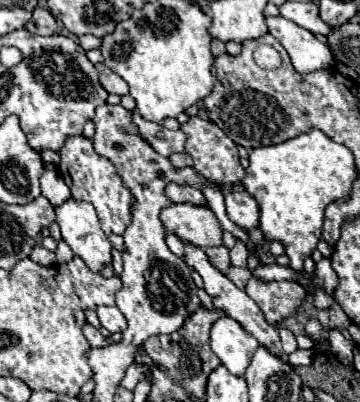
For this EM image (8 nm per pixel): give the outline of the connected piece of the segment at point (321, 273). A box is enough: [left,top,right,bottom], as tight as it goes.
[309,258,337,294]

